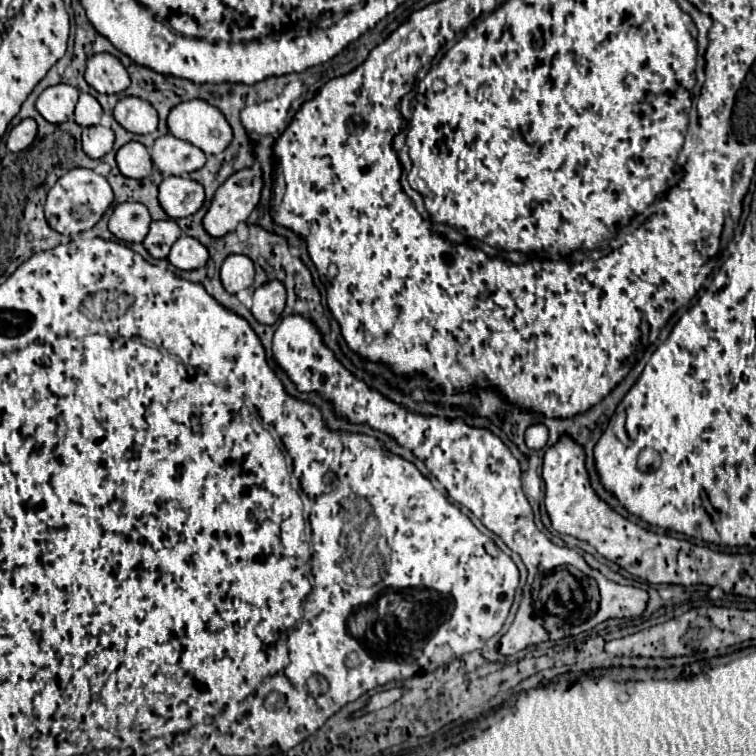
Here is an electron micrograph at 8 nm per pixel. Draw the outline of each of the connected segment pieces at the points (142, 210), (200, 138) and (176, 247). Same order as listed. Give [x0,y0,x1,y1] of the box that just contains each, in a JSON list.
[[108,203,150,243],[168,99,232,155],[168,235,208,271]]

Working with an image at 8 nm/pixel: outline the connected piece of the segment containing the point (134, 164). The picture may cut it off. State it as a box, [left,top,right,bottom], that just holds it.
[116,141,152,179]

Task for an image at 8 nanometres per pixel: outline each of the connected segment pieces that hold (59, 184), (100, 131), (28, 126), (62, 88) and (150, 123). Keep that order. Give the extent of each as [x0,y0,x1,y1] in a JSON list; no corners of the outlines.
[[44,169,114,235],[82,125,114,159],[8,119,38,151],[36,83,80,123],[114,97,158,135]]

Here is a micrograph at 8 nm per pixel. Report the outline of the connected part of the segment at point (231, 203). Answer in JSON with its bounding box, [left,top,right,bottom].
[202,167,262,237]

